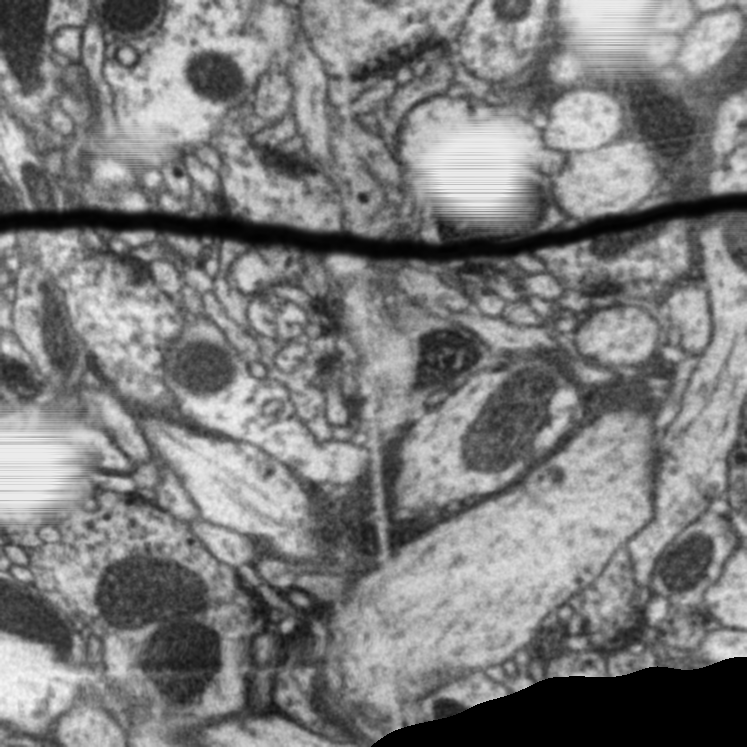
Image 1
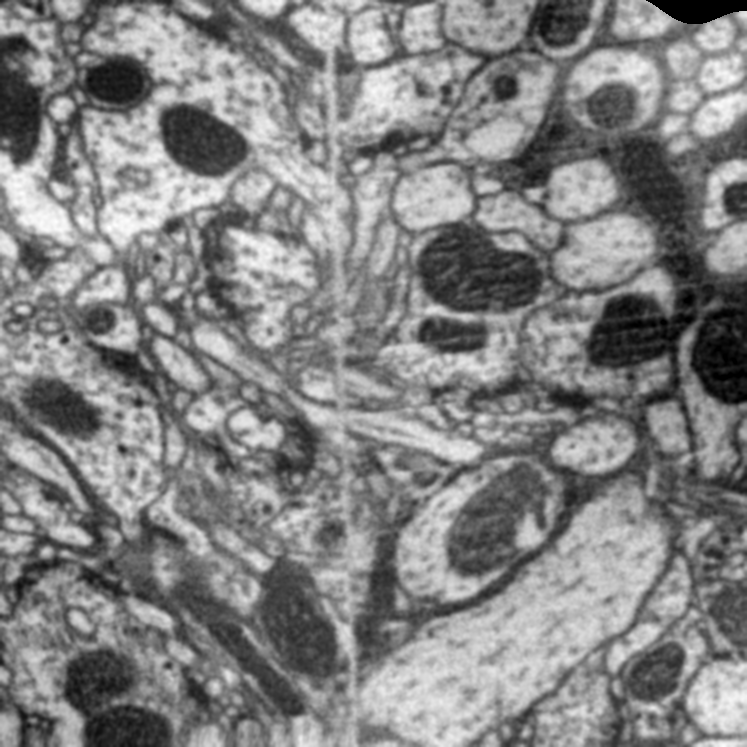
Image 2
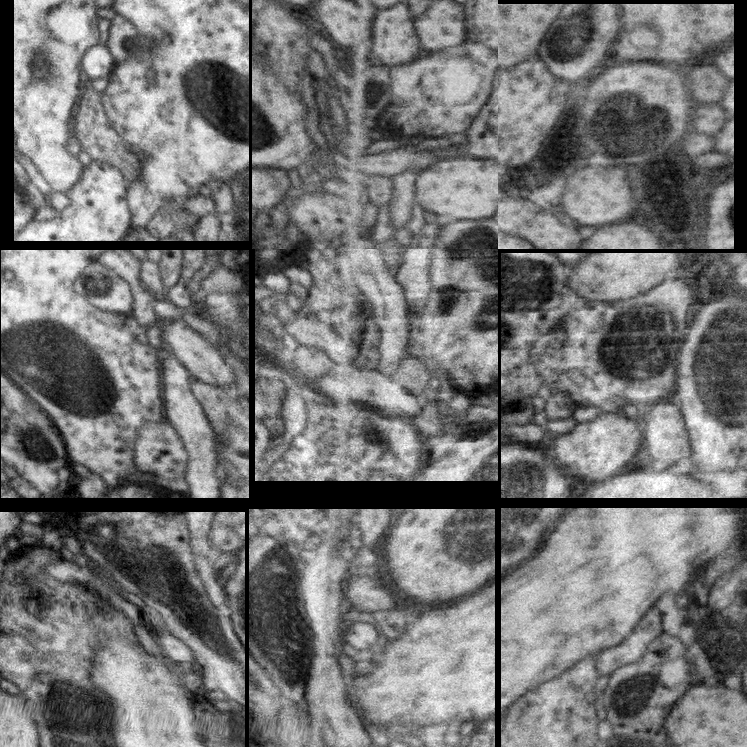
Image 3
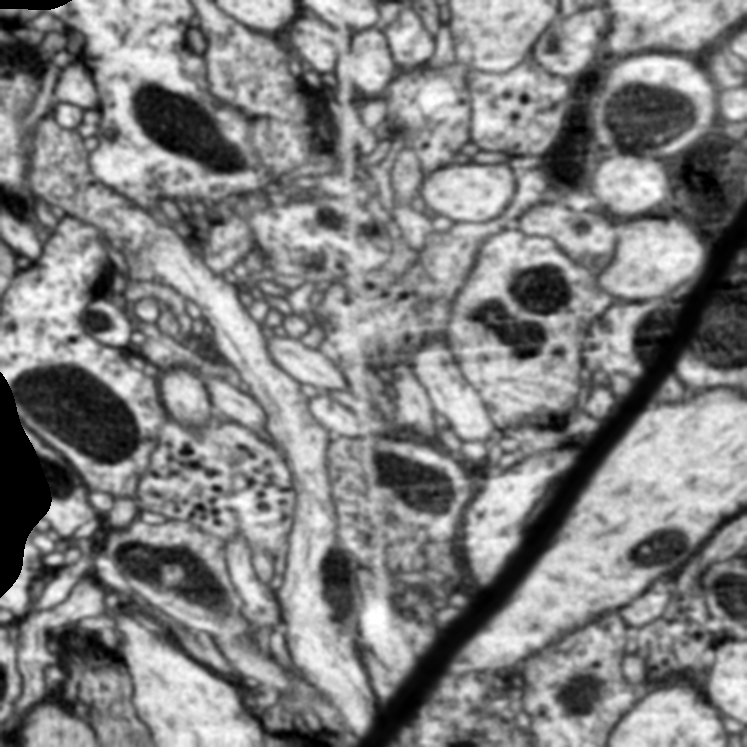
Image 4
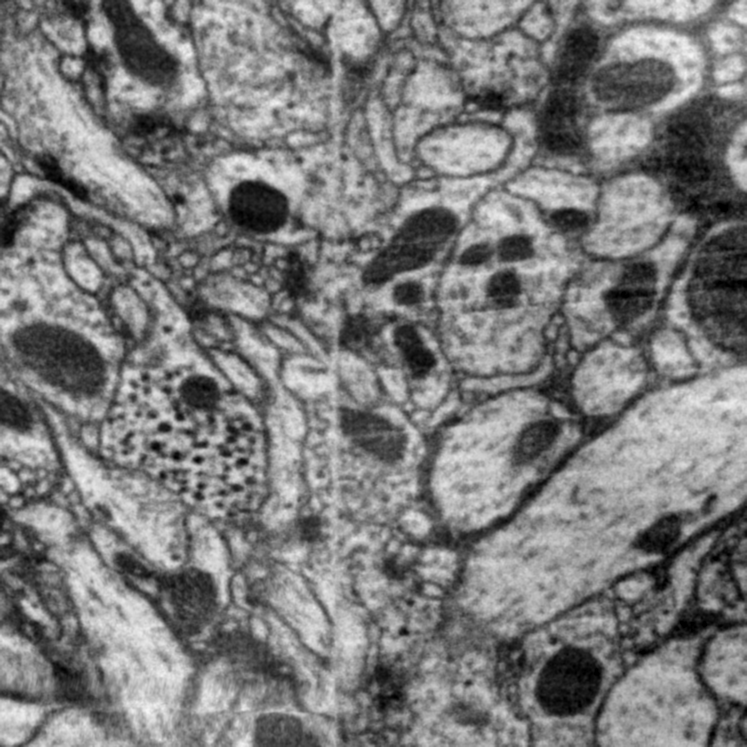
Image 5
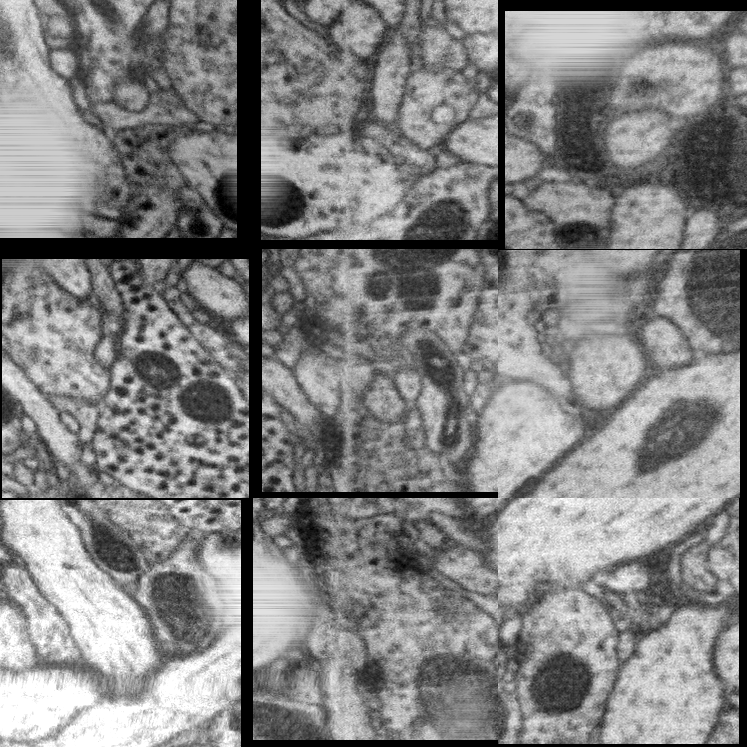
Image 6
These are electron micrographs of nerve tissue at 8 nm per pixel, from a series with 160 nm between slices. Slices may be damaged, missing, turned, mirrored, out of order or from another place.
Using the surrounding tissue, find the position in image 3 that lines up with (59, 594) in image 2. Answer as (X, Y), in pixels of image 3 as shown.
(35, 568)

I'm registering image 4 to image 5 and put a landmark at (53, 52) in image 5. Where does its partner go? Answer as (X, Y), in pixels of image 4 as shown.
(57, 103)

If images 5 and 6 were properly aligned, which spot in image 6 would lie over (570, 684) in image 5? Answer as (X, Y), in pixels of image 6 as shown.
(561, 681)

